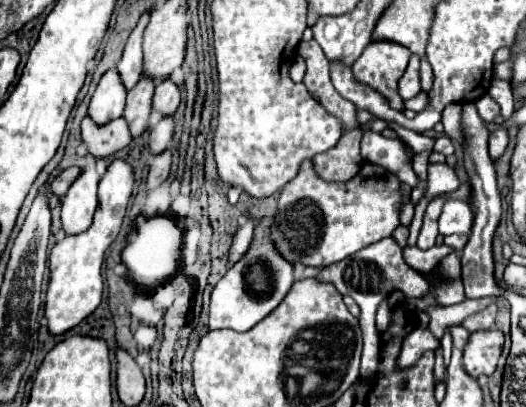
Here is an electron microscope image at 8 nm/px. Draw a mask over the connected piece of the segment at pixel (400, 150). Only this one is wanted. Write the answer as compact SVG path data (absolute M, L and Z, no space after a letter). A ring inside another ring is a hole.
M371 129L365 131L361 141L361 155L365 161L373 161L377 165L383 165L385 169L393 171L405 185L415 189L419 185L419 177L411 169L409 163L409 151L397 141L397 139L385 139L379 133L373 133Z

